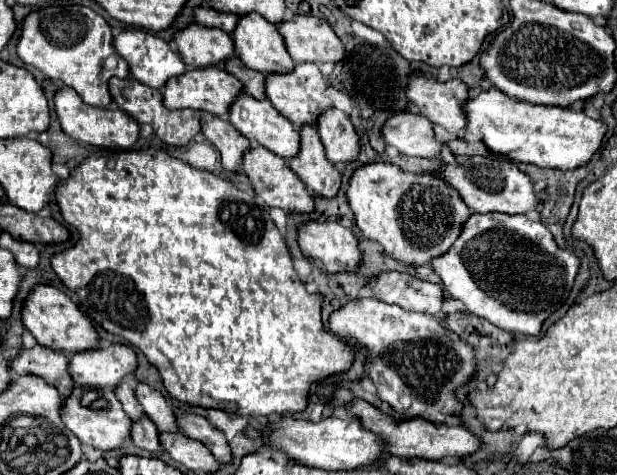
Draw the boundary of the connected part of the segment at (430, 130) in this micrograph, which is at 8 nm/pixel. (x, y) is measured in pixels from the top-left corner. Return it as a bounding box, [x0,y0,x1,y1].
[382,112,444,158]

